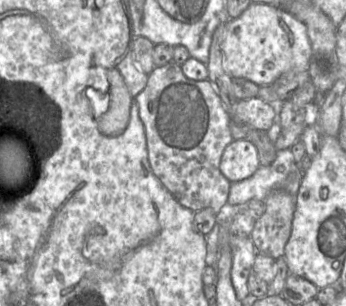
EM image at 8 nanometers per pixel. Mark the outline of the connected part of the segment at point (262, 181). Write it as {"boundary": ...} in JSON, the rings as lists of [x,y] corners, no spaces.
{"boundary":[[[291,149],[277,151],[275,160],[269,166],[261,166],[256,172],[241,181],[230,184],[229,204],[247,203],[252,199],[264,201],[274,189],[282,189],[288,176],[300,171]]]}

